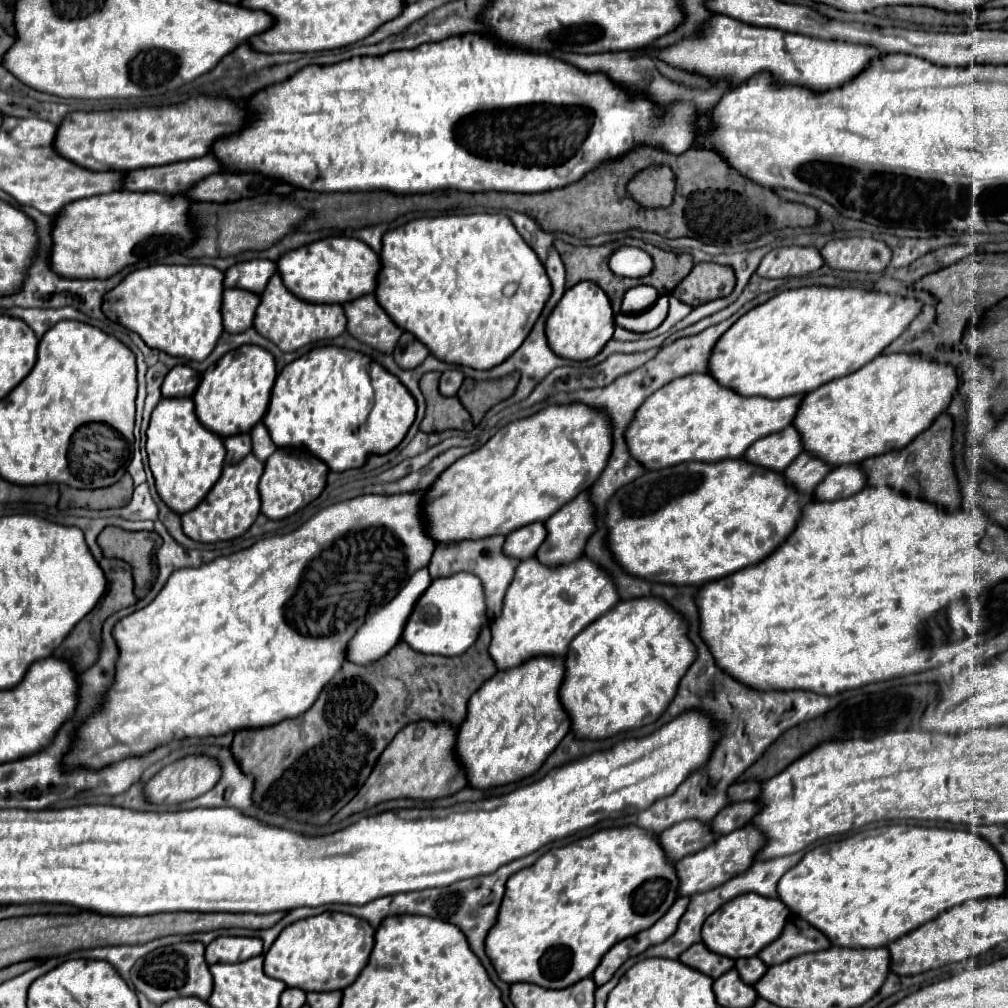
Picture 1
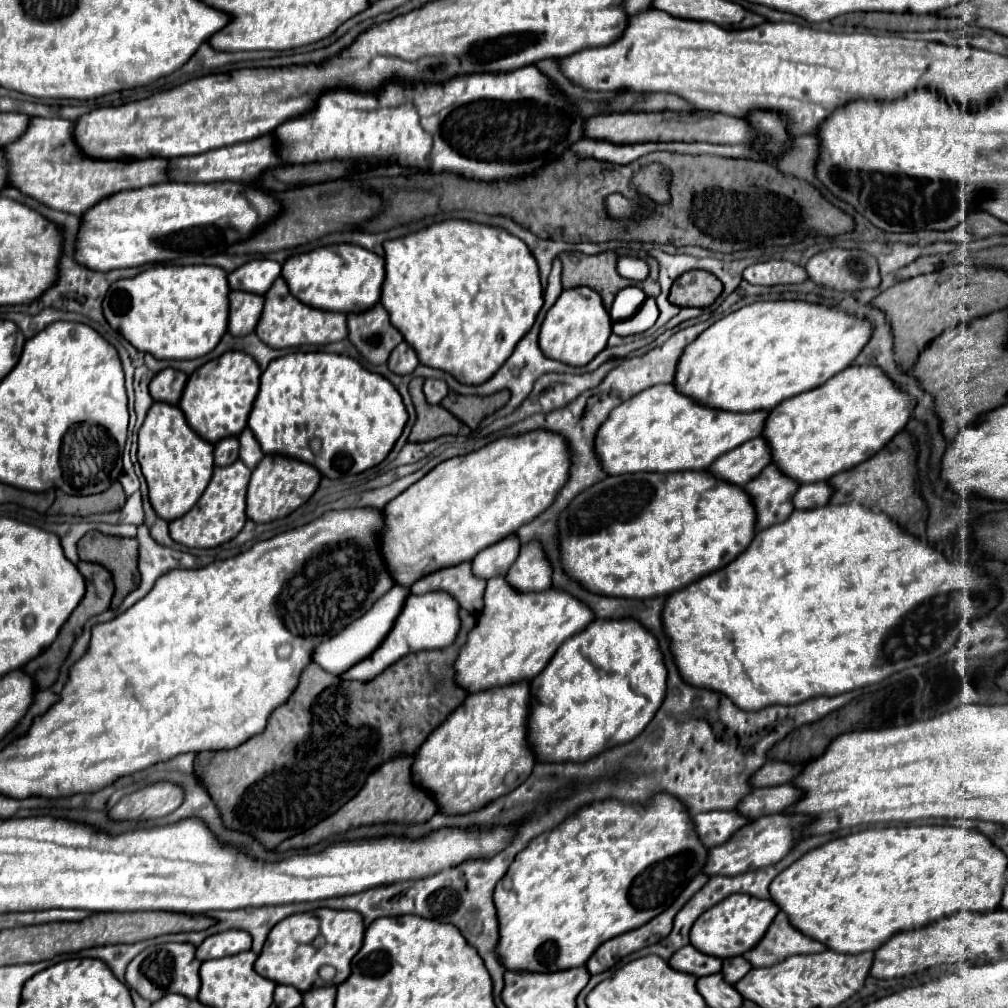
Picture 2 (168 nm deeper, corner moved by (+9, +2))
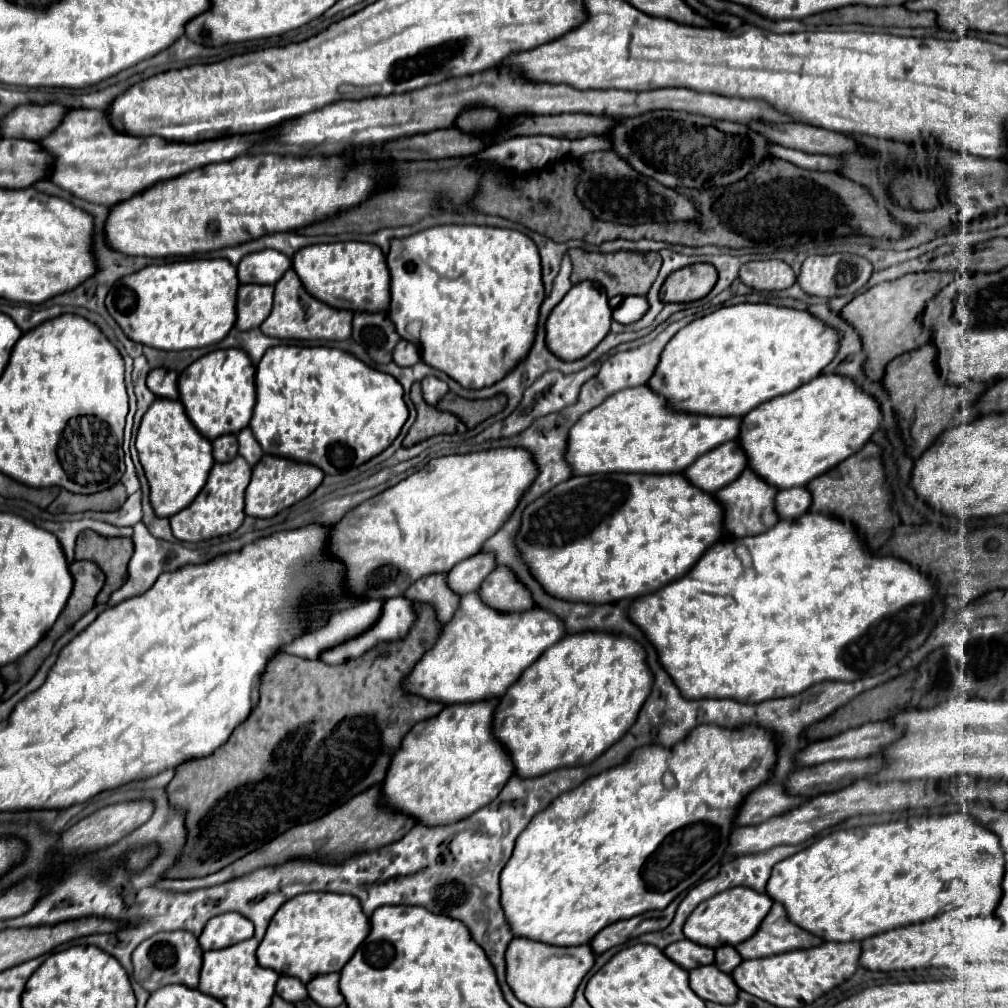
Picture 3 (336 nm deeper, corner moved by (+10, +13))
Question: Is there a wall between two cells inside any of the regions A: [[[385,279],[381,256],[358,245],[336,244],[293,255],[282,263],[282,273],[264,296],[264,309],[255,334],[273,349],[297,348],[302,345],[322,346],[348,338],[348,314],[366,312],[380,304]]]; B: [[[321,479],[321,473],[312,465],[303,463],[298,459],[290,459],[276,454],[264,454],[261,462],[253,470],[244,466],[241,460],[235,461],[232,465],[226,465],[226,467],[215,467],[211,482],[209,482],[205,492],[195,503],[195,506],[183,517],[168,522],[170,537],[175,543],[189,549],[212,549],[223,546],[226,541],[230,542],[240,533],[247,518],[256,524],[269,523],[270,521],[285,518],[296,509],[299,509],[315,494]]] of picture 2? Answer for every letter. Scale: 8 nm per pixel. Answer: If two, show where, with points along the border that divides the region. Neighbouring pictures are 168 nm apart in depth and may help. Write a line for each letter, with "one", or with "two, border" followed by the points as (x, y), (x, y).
A: two, border (282, 275), (290, 292), (296, 298), (313, 307), (345, 312), (347, 314)
B: two, border (252, 470), (245, 496), (245, 514), (248, 517)

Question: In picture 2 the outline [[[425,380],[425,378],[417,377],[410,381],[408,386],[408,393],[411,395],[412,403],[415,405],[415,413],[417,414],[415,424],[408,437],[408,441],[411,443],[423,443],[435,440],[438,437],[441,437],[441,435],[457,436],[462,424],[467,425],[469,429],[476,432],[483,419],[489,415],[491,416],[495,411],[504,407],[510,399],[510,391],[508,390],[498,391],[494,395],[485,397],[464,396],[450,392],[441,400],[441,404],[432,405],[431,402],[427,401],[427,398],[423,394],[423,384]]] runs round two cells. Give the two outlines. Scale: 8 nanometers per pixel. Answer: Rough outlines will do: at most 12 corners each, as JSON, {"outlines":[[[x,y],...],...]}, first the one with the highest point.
{"outlines":[[[425,378],[410,381],[417,418],[408,441],[423,443],[458,435],[462,421],[432,405]],[[510,391],[485,397],[450,392],[441,406],[476,432],[504,407]]]}

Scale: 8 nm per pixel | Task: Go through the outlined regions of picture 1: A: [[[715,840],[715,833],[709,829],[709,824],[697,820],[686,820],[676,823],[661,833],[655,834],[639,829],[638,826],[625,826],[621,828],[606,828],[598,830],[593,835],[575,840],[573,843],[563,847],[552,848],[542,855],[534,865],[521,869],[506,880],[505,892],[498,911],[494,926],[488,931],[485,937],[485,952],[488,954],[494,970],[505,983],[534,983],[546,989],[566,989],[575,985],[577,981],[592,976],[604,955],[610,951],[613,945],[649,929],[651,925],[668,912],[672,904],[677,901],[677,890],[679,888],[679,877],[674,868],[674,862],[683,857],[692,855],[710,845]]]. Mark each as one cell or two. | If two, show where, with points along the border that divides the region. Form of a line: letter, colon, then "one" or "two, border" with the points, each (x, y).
A: two, border (657, 834), (655, 839), (666, 859), (672, 864)

